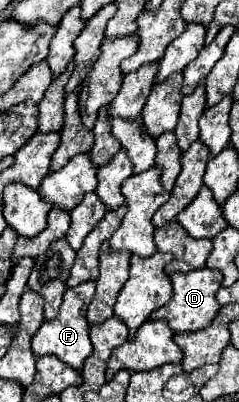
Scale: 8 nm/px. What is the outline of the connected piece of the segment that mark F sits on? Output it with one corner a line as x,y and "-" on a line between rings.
85,281
85,283
81,283
77,287
69,287
65,291
63,303
59,307
59,315
51,321
45,321
31,339
35,355
47,355
47,353
57,355
69,367
75,367
77,371
81,371
85,359
93,353
93,345
89,341
89,323
85,317
87,307
93,299
93,293
95,293
95,281

